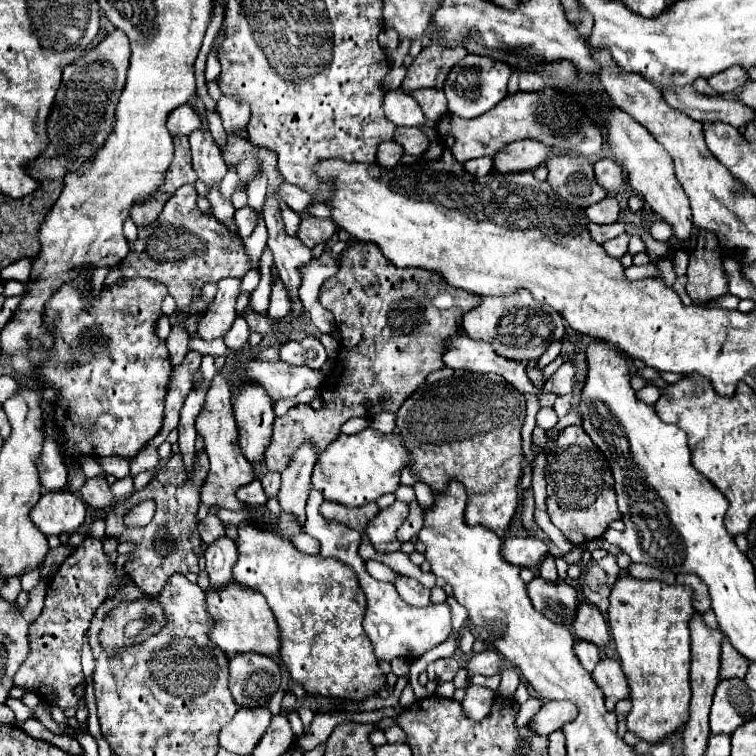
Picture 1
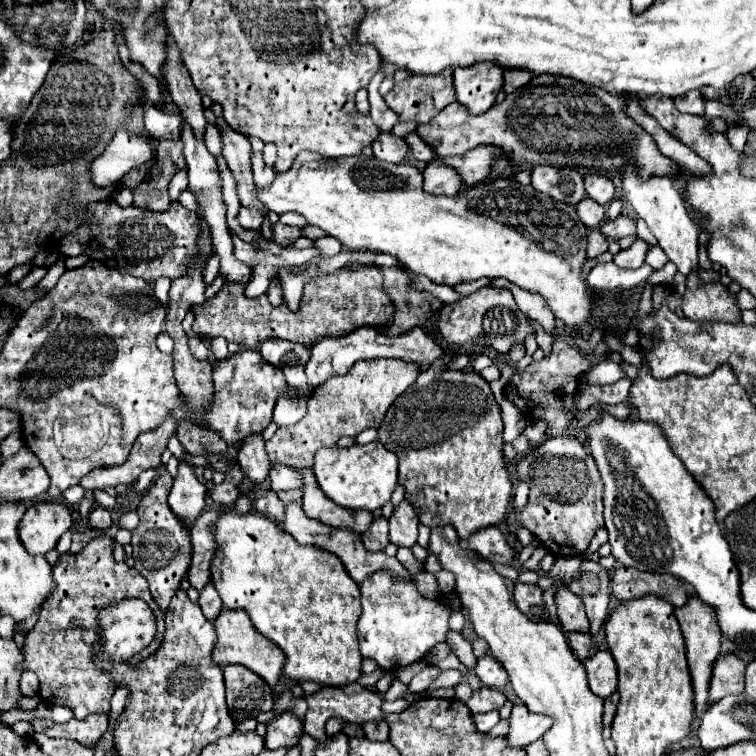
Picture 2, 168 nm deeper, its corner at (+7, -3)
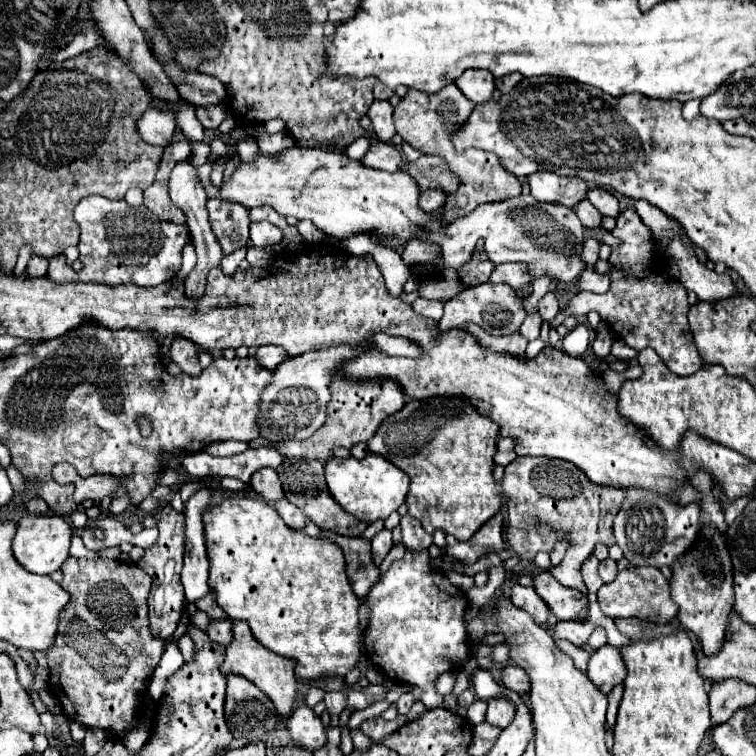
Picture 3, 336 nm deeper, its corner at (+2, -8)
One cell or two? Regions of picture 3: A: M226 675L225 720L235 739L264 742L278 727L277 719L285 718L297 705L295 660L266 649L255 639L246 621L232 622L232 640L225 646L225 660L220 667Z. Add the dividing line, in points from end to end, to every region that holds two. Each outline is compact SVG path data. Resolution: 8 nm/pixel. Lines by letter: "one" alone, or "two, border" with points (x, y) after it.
A: two, border (226, 676), (230, 673), (245, 676), (273, 703), (279, 717)

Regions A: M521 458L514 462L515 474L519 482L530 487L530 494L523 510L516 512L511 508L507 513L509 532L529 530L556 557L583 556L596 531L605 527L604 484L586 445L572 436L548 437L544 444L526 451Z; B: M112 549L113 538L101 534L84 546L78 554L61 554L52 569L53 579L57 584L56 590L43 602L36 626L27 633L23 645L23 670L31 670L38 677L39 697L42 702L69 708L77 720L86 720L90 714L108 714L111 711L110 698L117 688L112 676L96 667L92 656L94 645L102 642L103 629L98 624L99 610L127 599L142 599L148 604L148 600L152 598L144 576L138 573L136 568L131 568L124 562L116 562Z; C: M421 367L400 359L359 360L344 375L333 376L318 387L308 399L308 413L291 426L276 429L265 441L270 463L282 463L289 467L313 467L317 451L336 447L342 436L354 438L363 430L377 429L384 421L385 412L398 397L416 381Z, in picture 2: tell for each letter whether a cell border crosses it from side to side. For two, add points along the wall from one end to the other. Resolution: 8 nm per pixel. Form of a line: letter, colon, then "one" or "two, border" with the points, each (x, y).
A: one
B: one
C: one

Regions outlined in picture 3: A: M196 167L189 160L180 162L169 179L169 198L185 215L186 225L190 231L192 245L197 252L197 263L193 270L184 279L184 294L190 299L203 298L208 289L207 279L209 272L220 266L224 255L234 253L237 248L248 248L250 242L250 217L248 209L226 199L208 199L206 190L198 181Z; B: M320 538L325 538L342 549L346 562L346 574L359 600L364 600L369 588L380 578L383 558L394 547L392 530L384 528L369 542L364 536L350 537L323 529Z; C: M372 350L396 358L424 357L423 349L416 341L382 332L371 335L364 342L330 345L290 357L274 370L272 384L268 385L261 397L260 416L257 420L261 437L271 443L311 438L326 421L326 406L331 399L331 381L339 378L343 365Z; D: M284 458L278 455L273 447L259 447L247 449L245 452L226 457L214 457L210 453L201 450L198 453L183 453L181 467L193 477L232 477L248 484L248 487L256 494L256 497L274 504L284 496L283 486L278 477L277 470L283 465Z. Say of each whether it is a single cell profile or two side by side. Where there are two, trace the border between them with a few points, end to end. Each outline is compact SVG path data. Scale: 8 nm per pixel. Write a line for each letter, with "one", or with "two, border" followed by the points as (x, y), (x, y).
A: two, border (208, 199), (205, 206), (210, 227), (224, 254)
B: two, border (370, 542), (371, 558), (379, 566)
C: one
D: two, border (276, 470), (269, 466), (261, 467), (249, 478), (248, 483)

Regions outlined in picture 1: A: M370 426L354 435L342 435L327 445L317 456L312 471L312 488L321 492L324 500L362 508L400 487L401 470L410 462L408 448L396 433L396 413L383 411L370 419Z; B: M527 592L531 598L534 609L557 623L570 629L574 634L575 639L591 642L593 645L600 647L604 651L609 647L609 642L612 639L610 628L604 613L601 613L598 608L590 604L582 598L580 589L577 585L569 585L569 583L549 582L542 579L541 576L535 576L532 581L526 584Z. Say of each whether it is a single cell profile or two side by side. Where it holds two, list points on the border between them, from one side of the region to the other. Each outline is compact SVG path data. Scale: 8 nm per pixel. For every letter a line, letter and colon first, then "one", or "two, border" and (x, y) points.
A: two, border (369, 426), (385, 433), (394, 431)
B: two, border (585, 601), (576, 611), (571, 630)

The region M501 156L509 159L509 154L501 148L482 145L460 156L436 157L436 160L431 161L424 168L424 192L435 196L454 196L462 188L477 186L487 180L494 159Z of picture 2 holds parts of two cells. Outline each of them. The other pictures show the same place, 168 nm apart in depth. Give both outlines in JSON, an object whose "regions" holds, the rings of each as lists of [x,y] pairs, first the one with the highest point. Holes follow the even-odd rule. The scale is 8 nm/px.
{"regions":[[[[479,146],[477,148],[472,149],[472,151],[465,152],[465,154],[460,156],[447,156],[447,157],[436,157],[437,162],[439,164],[443,164],[443,166],[449,166],[449,168],[455,168],[456,172],[459,173],[463,181],[463,188],[473,187],[481,184],[489,177],[490,167],[494,161],[494,159],[505,156],[506,159],[509,159],[509,154],[501,150],[501,148],[497,148],[495,146]]],[[[437,160],[427,164],[423,171],[424,192],[435,196],[454,196],[463,188],[463,181],[455,168],[443,166]]]]}

